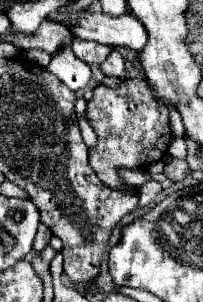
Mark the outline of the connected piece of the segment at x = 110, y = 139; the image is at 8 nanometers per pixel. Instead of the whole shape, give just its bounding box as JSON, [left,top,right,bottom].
[85,78,173,192]

